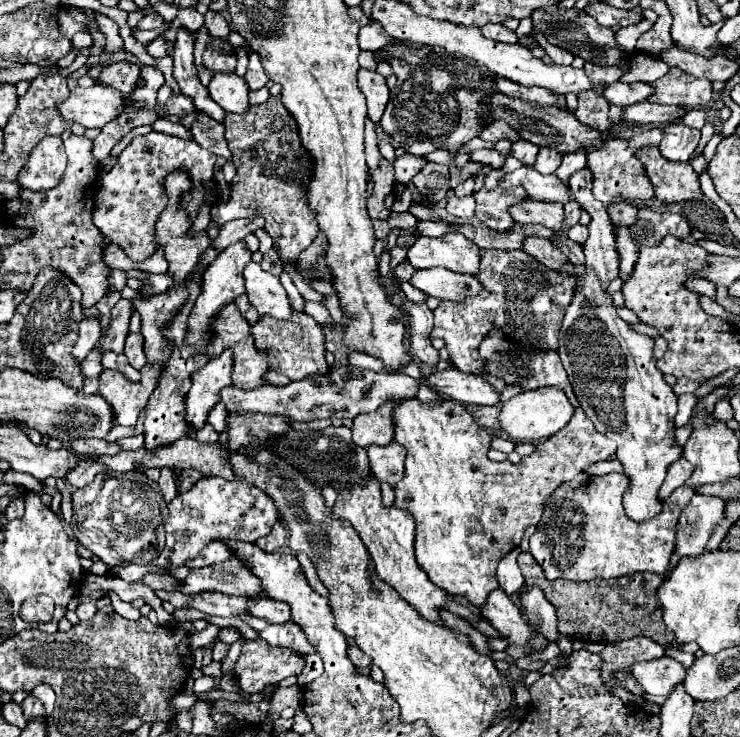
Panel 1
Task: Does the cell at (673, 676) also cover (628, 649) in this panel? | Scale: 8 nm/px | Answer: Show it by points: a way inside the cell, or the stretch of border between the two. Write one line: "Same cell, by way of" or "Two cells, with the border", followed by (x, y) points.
Two cells, with the border (646, 693), (632, 674), (633, 666), (636, 663), (656, 660), (665, 655)

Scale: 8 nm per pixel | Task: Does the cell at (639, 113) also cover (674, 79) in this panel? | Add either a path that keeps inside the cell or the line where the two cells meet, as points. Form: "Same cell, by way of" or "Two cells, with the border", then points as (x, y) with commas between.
Two cells, with the border (648, 101), (657, 104), (680, 106), (681, 108), (684, 108), (688, 111)

